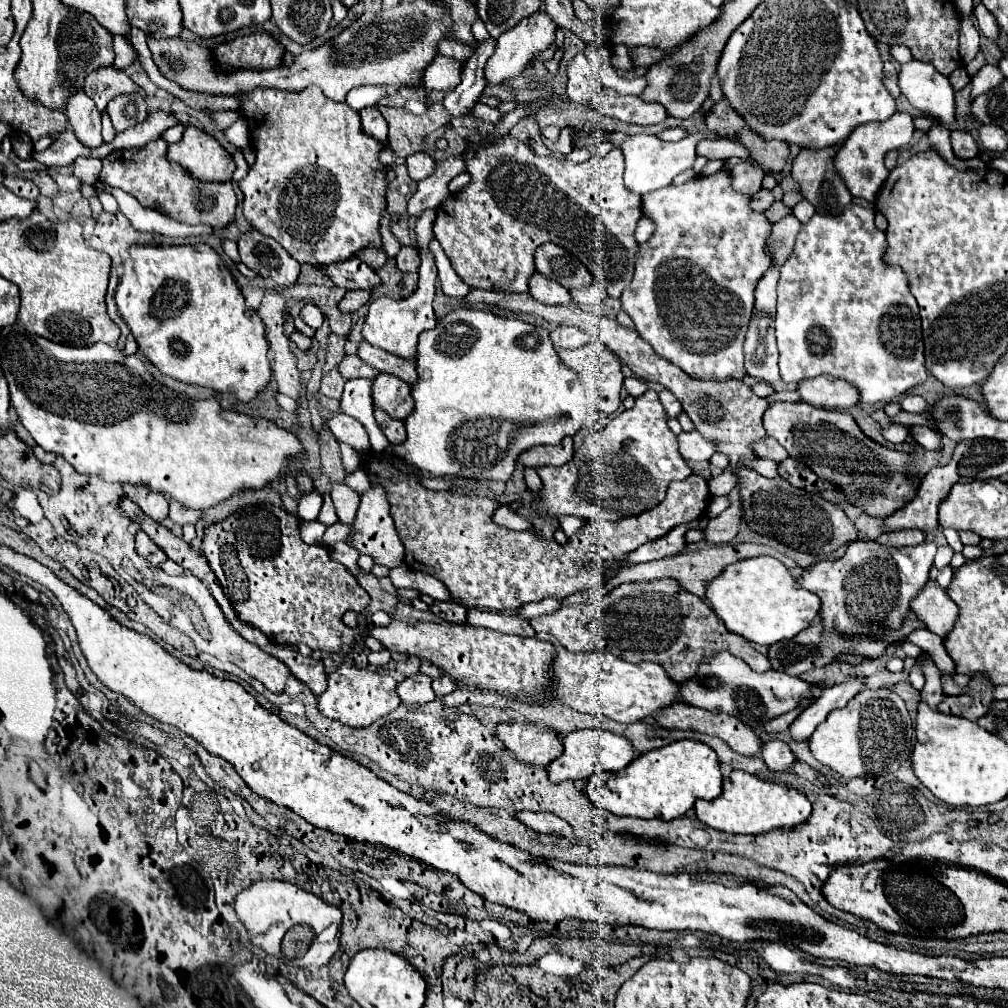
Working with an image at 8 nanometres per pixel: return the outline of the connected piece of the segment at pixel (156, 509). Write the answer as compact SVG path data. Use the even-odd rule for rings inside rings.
M123 485L123 493L125 497L131 497L133 503L137 503L151 519L163 521L167 517L167 499L161 493L151 491L147 485Z

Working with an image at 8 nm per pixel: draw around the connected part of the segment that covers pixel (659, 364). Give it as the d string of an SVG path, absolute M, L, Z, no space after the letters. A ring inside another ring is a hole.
M593 317L591 323L587 323L587 331L595 335L599 341L603 341L637 377L661 383L665 389L669 389L681 401L683 411L687 411L695 429L707 439L713 439L717 443L717 451L725 453L731 459L731 463L737 463L741 457L755 457L749 445L751 441L765 437L761 419L769 407L769 401L757 397L749 385L737 379L727 381L693 379L687 373L683 373L677 365L659 357L653 351L653 347L641 339L637 329L623 327L617 323L617 319Z

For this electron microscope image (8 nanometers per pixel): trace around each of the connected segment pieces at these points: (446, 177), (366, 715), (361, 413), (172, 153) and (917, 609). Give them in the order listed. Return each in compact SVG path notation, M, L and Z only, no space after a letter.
M453 155L453 157L439 161L439 167L435 167L433 175L429 175L427 179L421 179L417 185L417 191L411 195L411 199L407 203L409 215L419 217L429 207L437 209L439 203L443 203L443 199L447 199L447 195L451 195L447 189L449 181L463 171L465 171L463 155Z
M339 667L327 677L327 689L319 697L319 711L349 727L367 727L375 723L375 719L381 719L383 715L395 711L401 703L395 687L397 681L391 675L379 675L375 671L367 669L355 669L355 667Z
M353 379L345 383L345 391L341 397L341 411L359 419L367 429L369 439L373 441L373 451L383 451L389 441L383 431L377 427L373 419L373 401L371 401L371 381L369 379Z
M187 127L179 143L169 145L167 159L183 165L201 181L229 181L235 171L233 157L207 133Z
M929 579L919 595L911 601L911 611L927 625L931 633L945 637L953 629L959 607L951 603L947 593L935 581Z

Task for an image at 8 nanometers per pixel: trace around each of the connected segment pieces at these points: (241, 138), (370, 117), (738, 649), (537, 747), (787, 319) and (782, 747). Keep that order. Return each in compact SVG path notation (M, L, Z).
M239 117L227 131L225 131L227 139L235 145L235 147L247 147L249 145L249 127L247 121L243 117Z
M367 107L367 109L361 111L361 127L373 139L377 139L379 143L387 145L387 121L383 119L383 115L377 109Z
M671 579L653 583L625 583L597 603L569 605L551 615L531 619L529 623L537 633L553 635L563 647L567 647L567 651L579 653L607 649L623 661L651 661L661 665L677 683L691 679L697 665L713 657L717 651L729 651L735 657L741 657L759 673L771 669L765 655L755 651L747 639L727 633L725 623L713 613L711 607L707 607L707 603L681 591Z
M501 723L497 725L497 739L529 765L547 767L563 753L561 737L541 723Z
M851 205L843 207L843 213L837 217L829 215L813 215L809 223L805 223L797 235L793 253L787 257L787 261L779 269L779 285L777 285L777 317L775 317L775 333L777 333L777 347L779 347L779 371L785 383L801 383L801 377L807 375L835 375L839 379L845 379L853 383L865 403L891 403L899 395L903 395L907 389L915 387L917 383L923 383L927 377L925 369L925 357L923 357L923 337L921 337L921 319L919 319L919 307L915 297L909 291L907 275L897 265L887 265L883 261L883 255L887 251L887 237L883 231L875 227L875 207L861 207Z
M779 739L763 741L759 757L765 761L765 765L771 771L789 771L791 765L793 765L793 761L795 761L795 755L787 747L787 743L783 743Z

